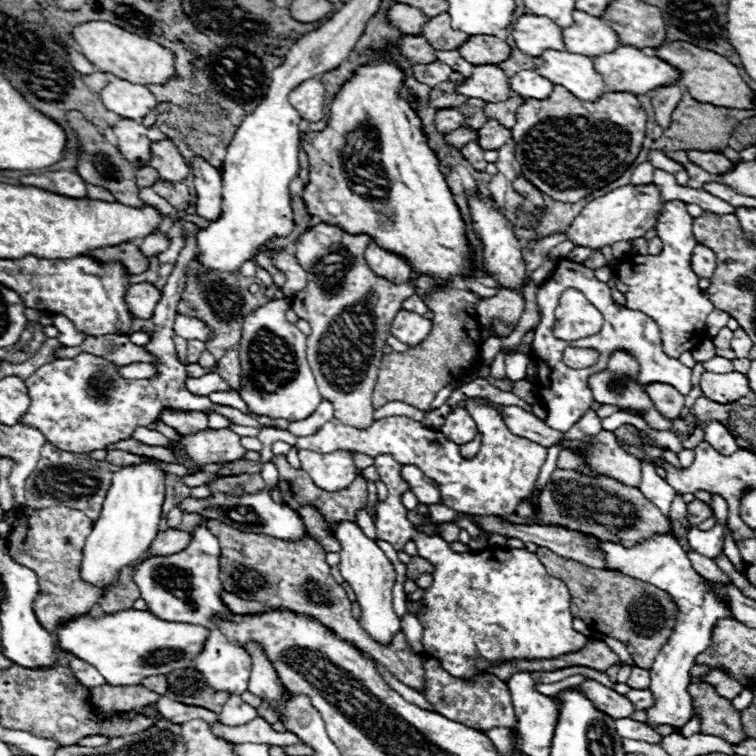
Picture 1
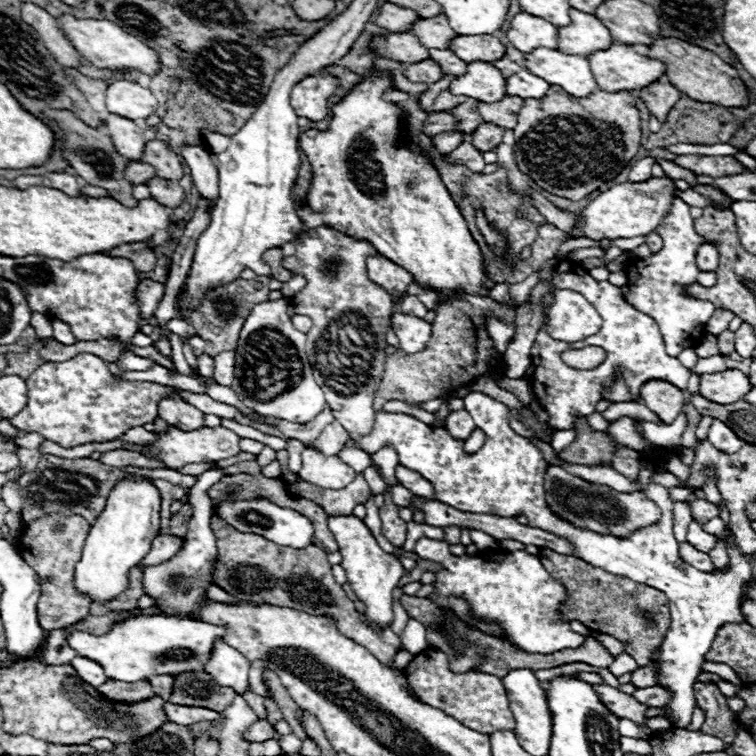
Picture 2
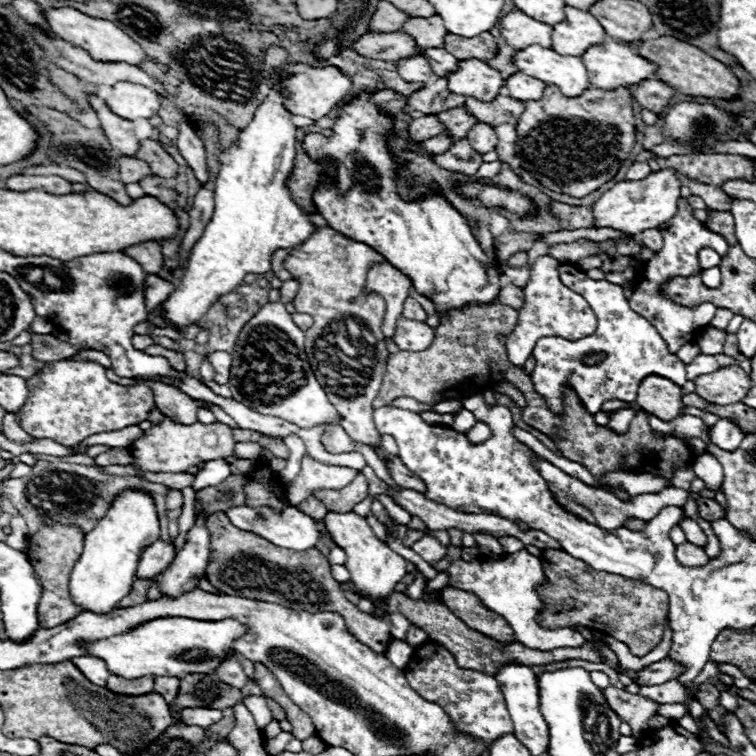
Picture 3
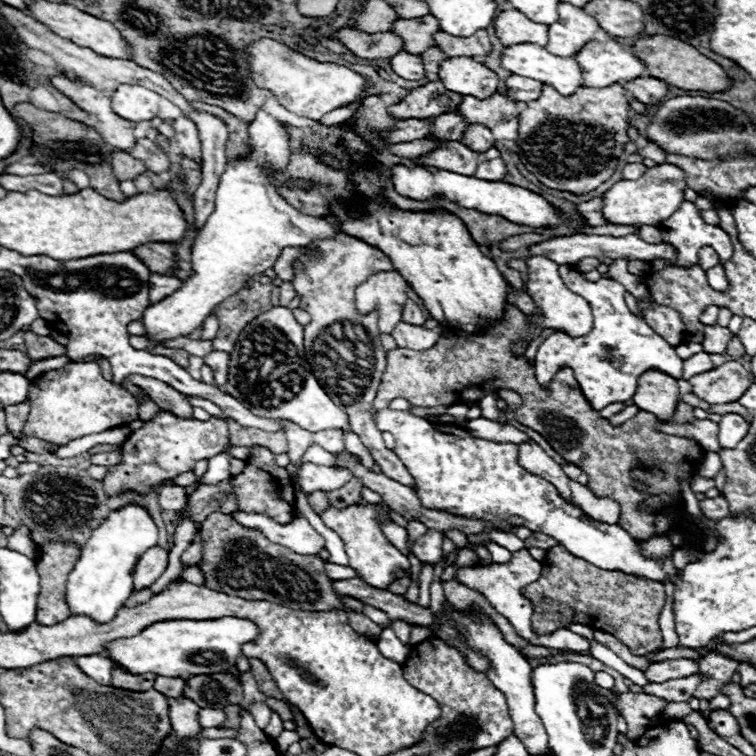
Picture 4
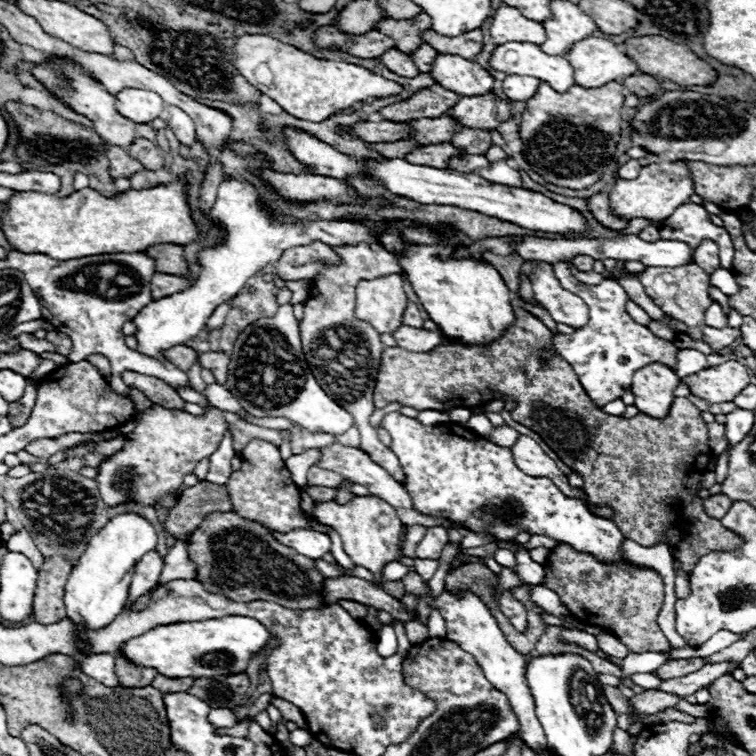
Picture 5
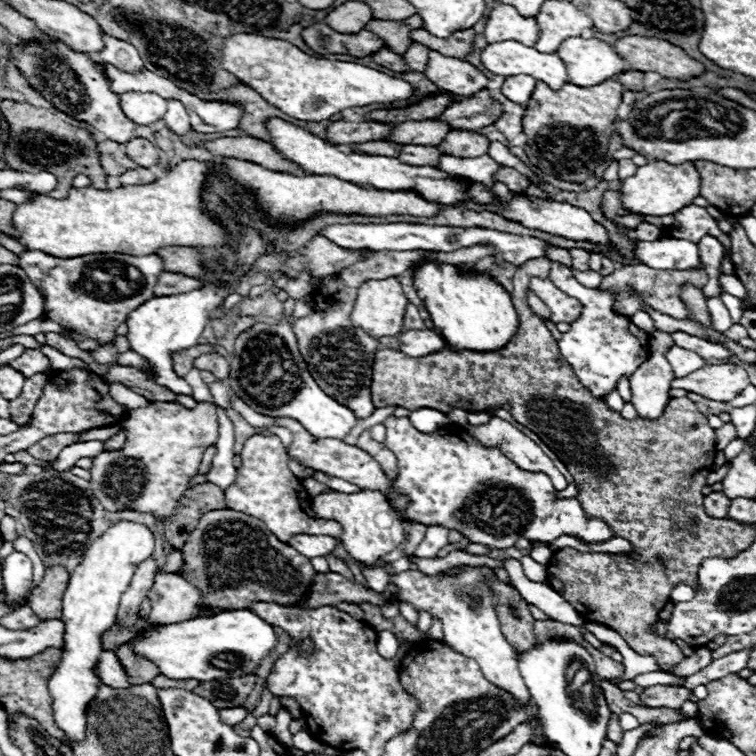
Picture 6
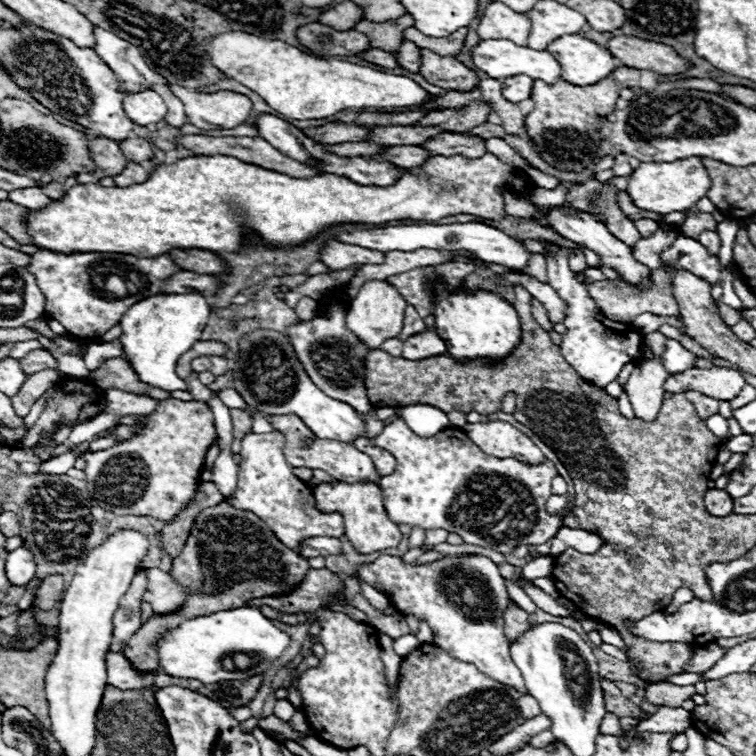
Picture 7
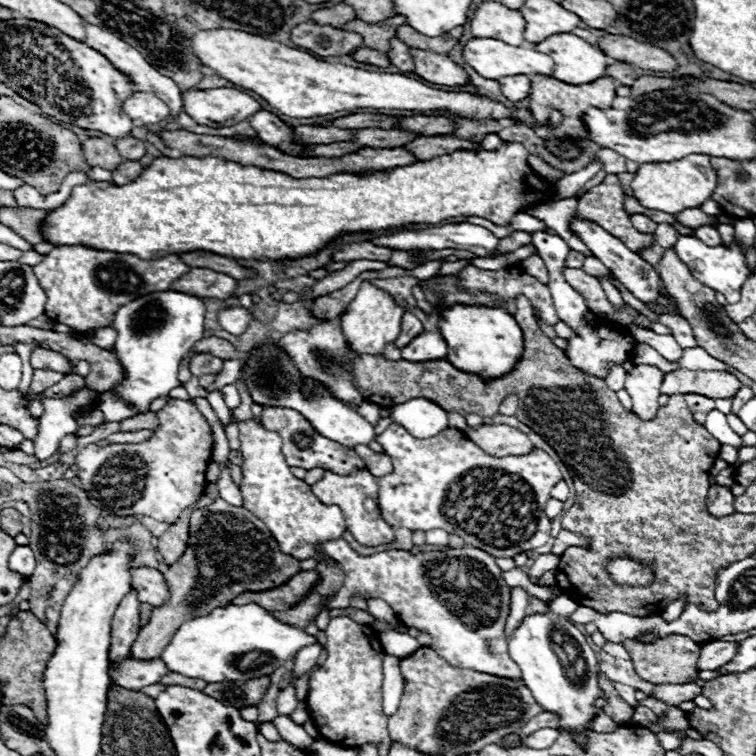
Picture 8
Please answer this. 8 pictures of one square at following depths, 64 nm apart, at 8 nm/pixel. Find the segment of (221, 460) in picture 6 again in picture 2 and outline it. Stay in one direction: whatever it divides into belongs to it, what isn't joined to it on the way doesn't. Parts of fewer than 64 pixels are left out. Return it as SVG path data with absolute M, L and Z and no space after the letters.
M212 466L210 470L202 472L196 480L196 484L190 488L190 506L192 506L192 520L188 526L188 532L184 536L186 544L182 544L182 550L170 558L168 562L164 562L162 566L150 566L144 570L144 592L156 598L156 604L166 608L168 616L186 616L188 612L194 610L194 606L198 604L200 596L206 596L204 586L212 584L212 570L216 564L216 538L210 530L210 518L212 518L212 504L210 498L206 496L208 488L218 484L218 480L222 480L224 468Z

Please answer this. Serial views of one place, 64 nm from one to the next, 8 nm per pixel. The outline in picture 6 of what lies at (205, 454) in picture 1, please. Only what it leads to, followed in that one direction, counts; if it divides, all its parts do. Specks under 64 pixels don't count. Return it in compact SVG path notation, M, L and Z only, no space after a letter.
M154 402L148 408L130 410L126 414L126 420L122 420L120 424L126 428L126 444L120 450L100 452L92 458L90 488L94 496L102 500L102 506L110 512L136 510L166 518L168 512L176 508L178 500L190 488L190 478L198 474L202 454L218 440L216 408L210 402L198 402L194 408L186 408L180 402Z

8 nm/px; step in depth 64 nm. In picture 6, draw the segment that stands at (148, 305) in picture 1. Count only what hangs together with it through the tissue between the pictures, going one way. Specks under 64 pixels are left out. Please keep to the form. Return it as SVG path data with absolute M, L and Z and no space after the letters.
M162 272L154 292L156 292L156 296L170 296L170 294L190 292L200 286L204 286L204 280L200 280L200 278L192 278L186 274L174 274L174 272Z

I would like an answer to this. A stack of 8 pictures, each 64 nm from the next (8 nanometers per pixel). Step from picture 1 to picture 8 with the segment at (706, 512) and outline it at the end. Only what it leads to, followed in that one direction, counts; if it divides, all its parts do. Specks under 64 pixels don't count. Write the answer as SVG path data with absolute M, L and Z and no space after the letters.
M712 484L708 490L708 512L714 516L728 516L734 512L734 494L726 486Z

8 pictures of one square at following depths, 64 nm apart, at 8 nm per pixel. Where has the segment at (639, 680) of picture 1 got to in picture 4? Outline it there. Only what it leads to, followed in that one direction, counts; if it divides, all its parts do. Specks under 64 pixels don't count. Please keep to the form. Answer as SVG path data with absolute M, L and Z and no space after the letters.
M664 660L646 668L646 678L650 682L666 682L672 678L684 678L696 674L700 664L696 660Z

